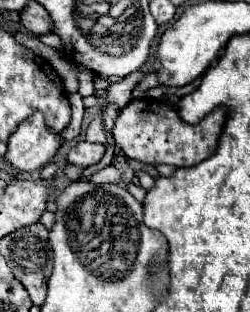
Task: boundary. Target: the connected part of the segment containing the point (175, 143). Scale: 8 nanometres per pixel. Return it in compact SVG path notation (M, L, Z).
M137 99L137 101L129 101L119 111L111 133L115 143L123 149L123 153L129 159L137 159L153 167L163 163L175 167L193 167L217 151L223 125L227 121L227 113L229 109L225 105L219 105L205 119L191 125L185 123L179 117L177 109L167 103L155 99Z

